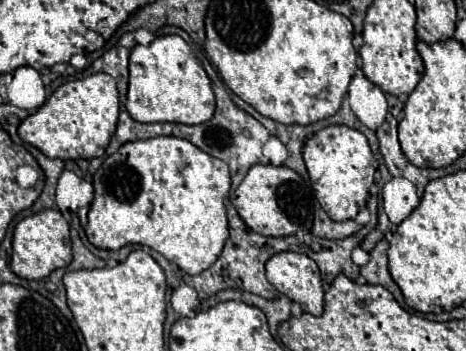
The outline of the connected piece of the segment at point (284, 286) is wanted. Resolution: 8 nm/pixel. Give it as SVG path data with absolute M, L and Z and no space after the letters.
M281 252L267 262L269 282L287 298L297 302L303 312L323 314L323 280L319 266L305 254Z

